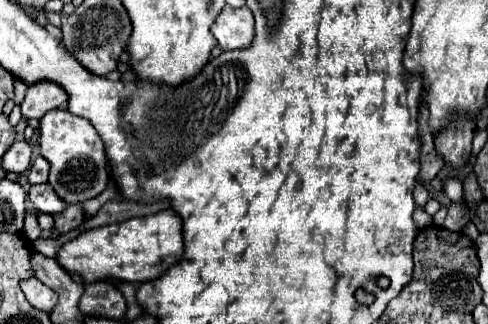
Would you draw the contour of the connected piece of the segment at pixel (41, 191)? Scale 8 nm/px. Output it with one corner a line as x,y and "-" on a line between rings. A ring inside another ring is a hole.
48,184
30,186
28,198
38,212
46,212
46,214
58,214
68,206
66,202
60,202
60,198
56,198
56,192

